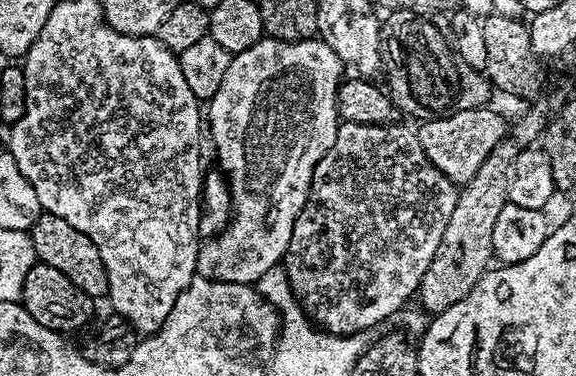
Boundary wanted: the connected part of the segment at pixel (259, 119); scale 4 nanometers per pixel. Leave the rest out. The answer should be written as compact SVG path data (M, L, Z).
M262 38L255 45L249 46L244 52L232 55L229 68L225 72L225 76L221 78L221 84L217 88L217 92L213 94L205 108L205 120L209 125L209 136L211 132L211 140L215 143L215 152L219 155L220 165L218 164L218 167L225 173L227 183L231 186L231 220L218 236L204 239L200 243L197 266L195 267L198 275L203 276L206 280L254 285L270 267L278 265L283 257L287 255L287 247L289 246L289 238L293 234L293 226L305 206L307 195L311 189L313 170L317 166L317 162L321 162L321 158L325 158L329 146L333 146L333 142L337 138L337 130L341 123L338 114L338 90L345 76L343 71L345 71L343 60L320 38L298 40L297 42Z

